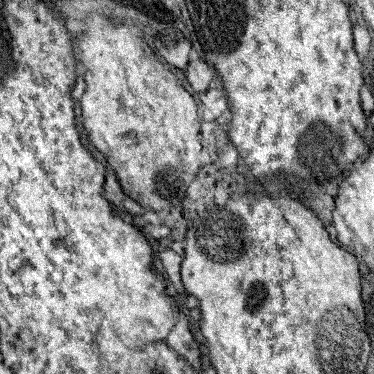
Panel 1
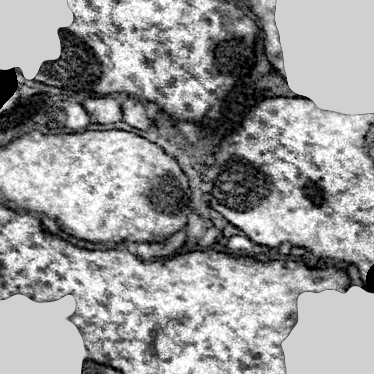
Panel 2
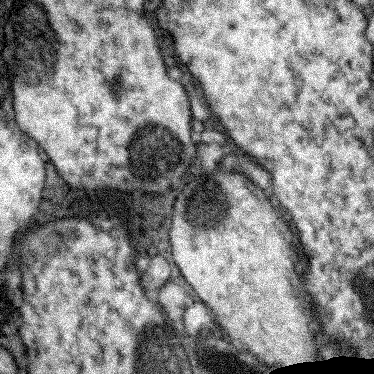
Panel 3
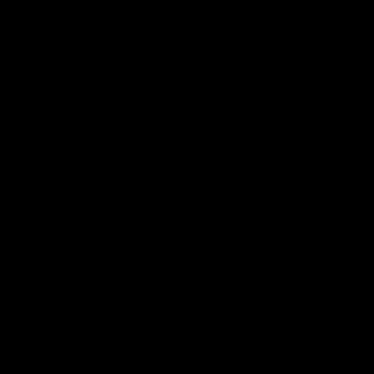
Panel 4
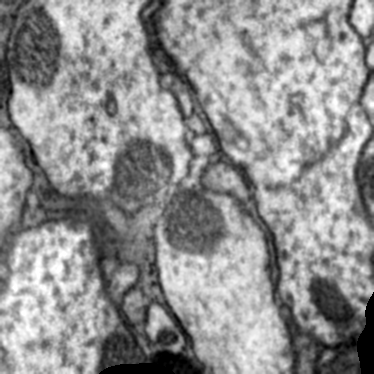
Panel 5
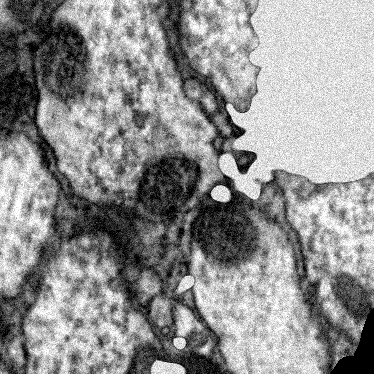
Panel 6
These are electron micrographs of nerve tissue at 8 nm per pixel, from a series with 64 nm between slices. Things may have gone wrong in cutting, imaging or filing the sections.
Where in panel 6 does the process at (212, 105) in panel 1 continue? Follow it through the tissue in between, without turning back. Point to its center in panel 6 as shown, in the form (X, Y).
(150, 284)

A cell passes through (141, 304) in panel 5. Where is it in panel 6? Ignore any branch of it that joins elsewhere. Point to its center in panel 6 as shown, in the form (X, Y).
(162, 310)

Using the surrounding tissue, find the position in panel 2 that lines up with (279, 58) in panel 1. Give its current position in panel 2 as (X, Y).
(135, 38)

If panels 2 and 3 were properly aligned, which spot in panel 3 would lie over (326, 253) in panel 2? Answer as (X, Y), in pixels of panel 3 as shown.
(155, 36)

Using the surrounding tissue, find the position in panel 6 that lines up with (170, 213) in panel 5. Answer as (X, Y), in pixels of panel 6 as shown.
(199, 218)

